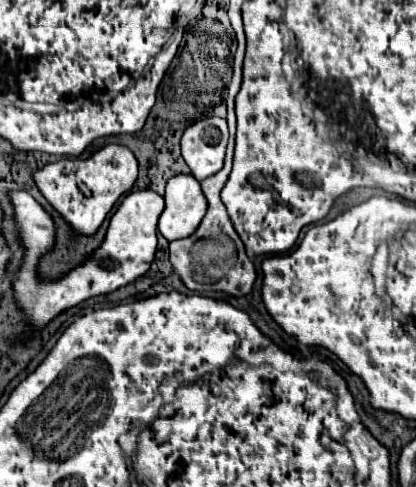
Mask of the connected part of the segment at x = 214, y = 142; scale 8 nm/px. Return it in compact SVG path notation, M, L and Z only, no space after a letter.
M220 117L200 119L184 131L182 157L198 181L222 169L226 143L228 143L228 127L226 119Z

